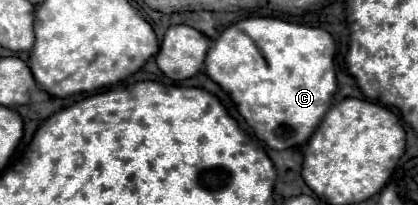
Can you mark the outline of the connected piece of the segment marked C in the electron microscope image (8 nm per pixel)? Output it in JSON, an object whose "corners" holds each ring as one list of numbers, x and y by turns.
{"corners":[[246,18,228,26,212,44,206,72,230,94,258,140,274,150,286,150,306,144,332,104,338,86,334,52,334,38,322,28,276,18]]}

